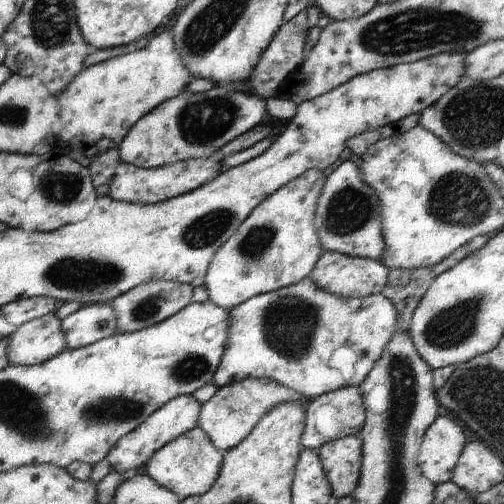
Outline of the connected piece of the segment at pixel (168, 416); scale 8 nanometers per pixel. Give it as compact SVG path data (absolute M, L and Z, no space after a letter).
M182 395L169 400L163 404L156 412L153 412L143 423L140 423L132 432L125 434L106 454L112 471L122 474L122 476L132 476L141 473L146 463L157 450L165 444L176 440L179 436L186 434L194 427L198 427L198 418L201 406L192 395Z

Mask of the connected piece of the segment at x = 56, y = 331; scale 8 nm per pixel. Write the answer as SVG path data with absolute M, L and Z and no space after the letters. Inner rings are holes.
M50 312L19 326L8 338L6 354L14 365L32 366L48 362L66 349L61 320Z

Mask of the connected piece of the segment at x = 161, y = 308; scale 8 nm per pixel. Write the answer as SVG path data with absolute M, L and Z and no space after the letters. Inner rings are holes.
M150 280L120 294L110 304L116 310L117 328L120 333L132 333L166 320L192 300L193 286L172 280Z

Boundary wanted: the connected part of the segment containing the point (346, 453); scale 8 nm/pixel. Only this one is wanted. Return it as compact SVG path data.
M347 436L327 442L315 452L324 468L333 500L352 495L360 478L362 441L356 436Z

